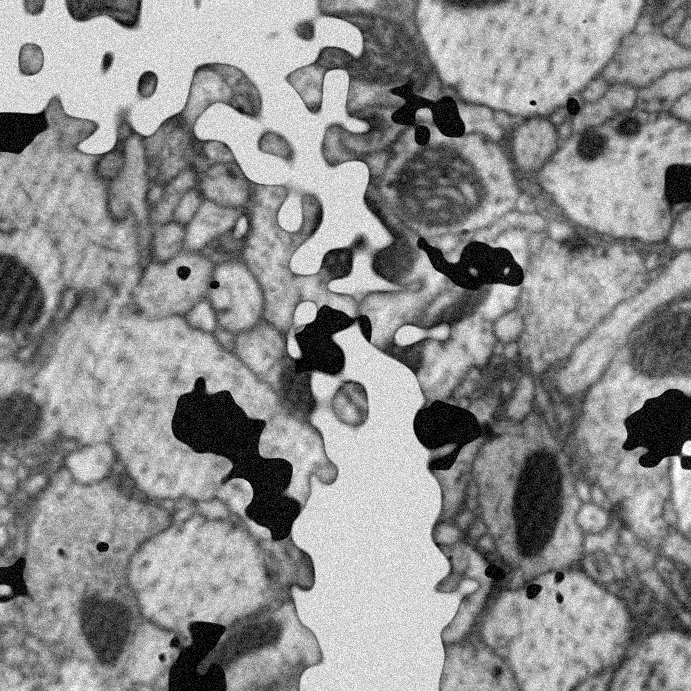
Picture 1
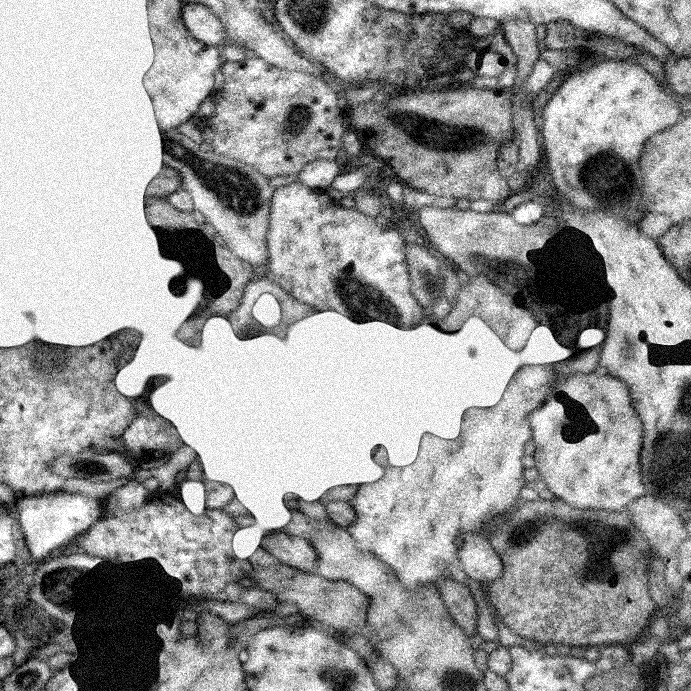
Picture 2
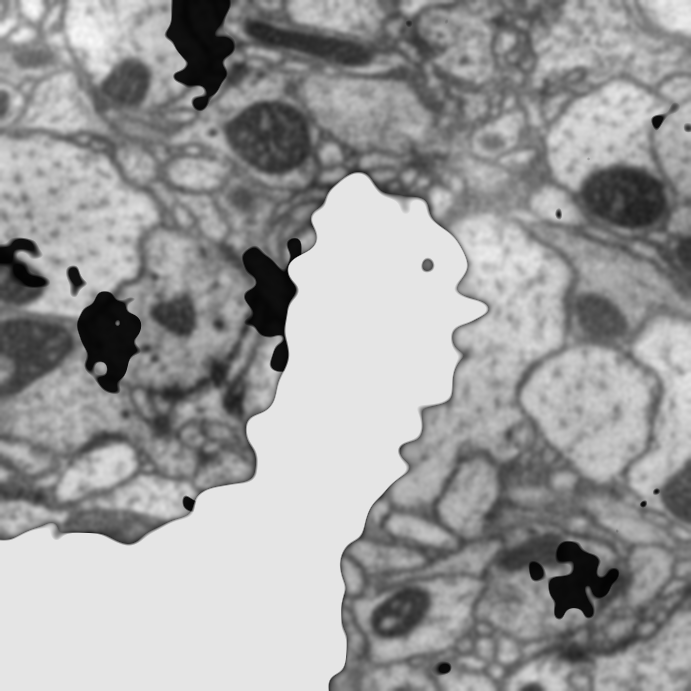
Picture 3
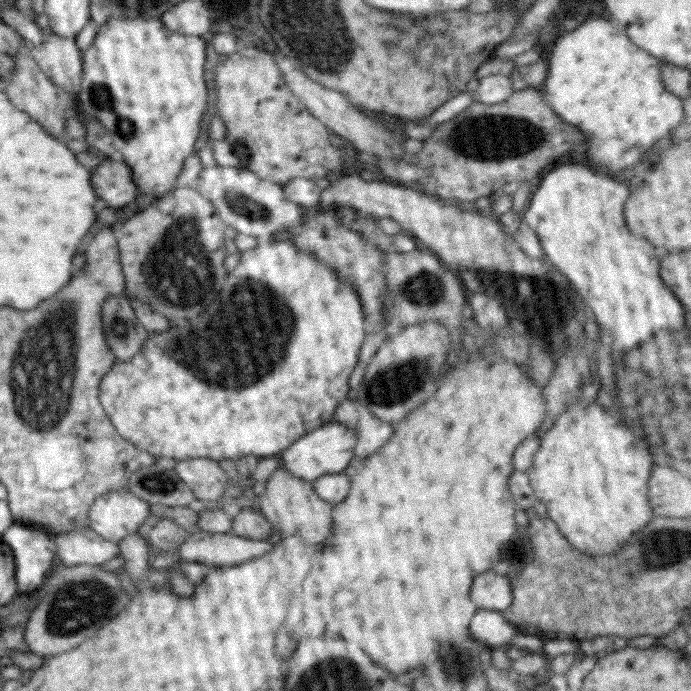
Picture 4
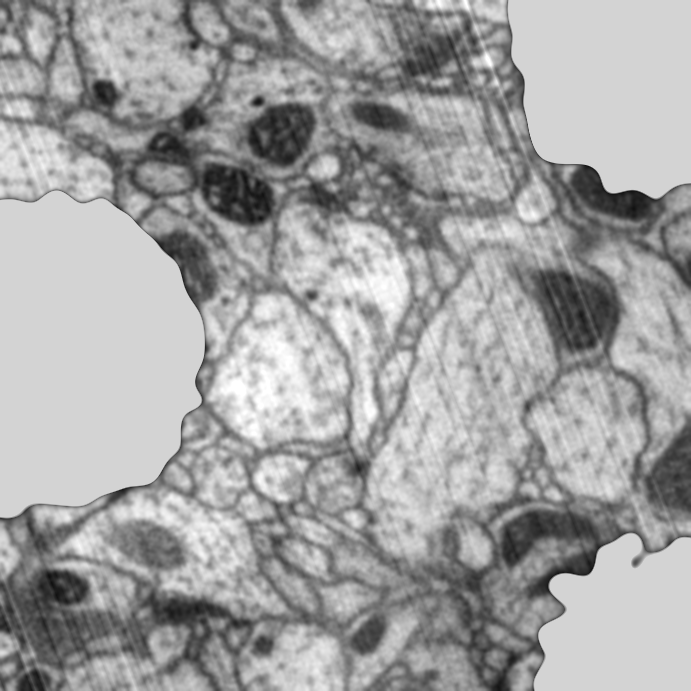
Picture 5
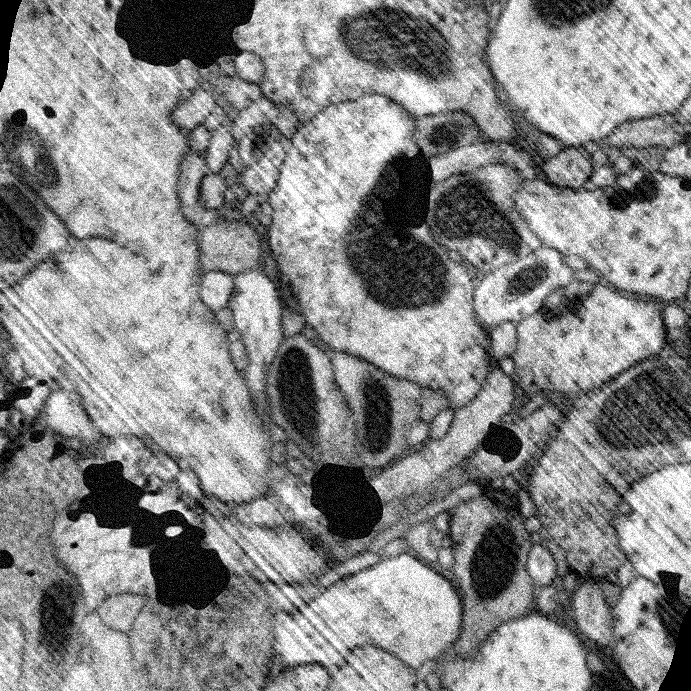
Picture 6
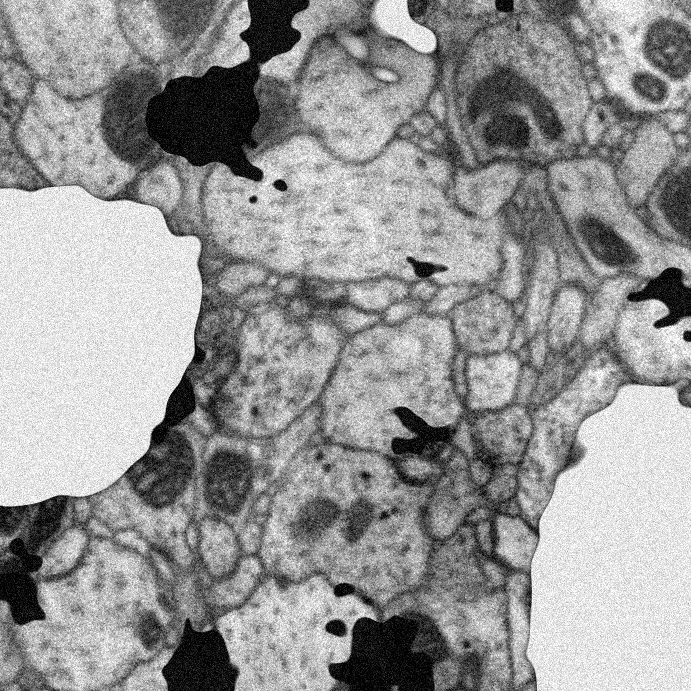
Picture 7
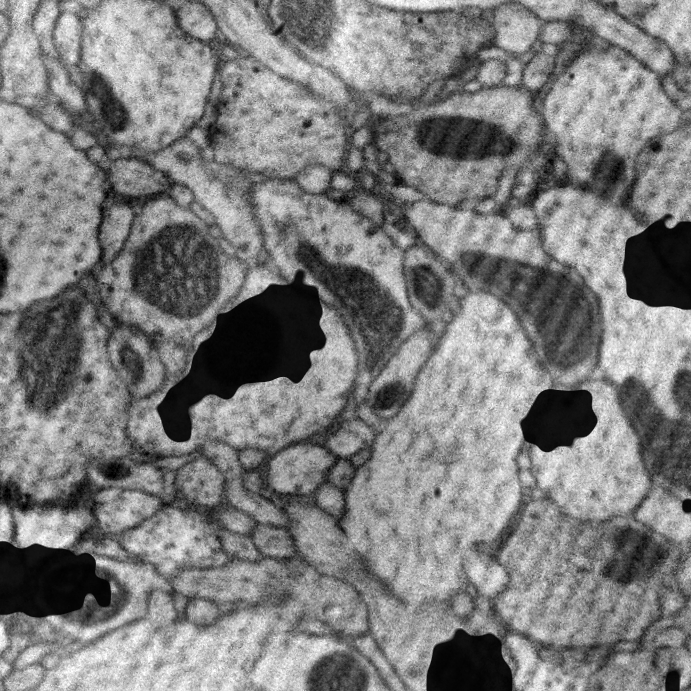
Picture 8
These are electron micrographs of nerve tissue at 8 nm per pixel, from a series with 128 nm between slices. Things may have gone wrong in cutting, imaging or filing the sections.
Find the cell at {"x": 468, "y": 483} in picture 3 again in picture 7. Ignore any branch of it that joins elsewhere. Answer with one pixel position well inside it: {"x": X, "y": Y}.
{"x": 486, "y": 190}

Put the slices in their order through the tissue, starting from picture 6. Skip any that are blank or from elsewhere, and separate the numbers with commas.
6, 4, 1, 8, 2, 5, 7, 3

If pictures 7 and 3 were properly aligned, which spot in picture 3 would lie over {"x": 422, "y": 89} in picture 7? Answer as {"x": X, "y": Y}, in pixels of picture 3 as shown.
{"x": 577, "y": 479}

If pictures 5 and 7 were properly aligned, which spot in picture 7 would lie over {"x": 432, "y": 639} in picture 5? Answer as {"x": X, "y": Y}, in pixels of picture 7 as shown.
{"x": 611, "y": 194}

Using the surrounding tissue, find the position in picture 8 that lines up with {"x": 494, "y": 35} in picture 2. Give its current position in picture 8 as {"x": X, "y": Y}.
{"x": 494, "y": 35}

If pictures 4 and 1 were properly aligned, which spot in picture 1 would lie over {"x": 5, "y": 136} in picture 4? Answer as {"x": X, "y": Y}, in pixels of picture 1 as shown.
{"x": 591, "y": 30}

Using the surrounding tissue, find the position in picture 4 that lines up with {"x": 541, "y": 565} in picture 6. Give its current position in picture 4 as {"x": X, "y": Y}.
{"x": 496, "y": 93}

